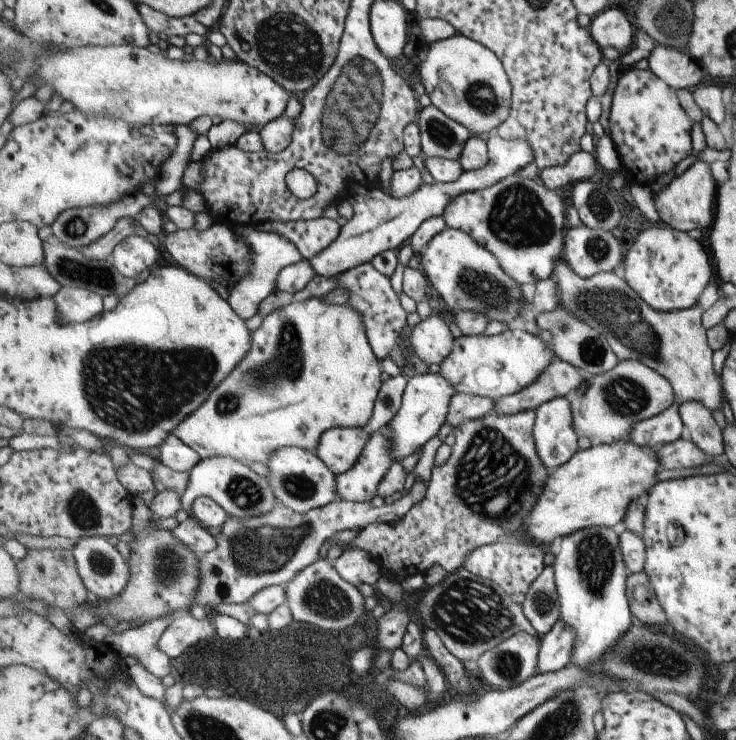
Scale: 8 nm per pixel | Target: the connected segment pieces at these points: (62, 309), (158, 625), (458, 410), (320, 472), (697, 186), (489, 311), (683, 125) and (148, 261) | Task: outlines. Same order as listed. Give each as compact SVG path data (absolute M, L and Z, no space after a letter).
M64 286L54 298L63 324L87 322L105 311L103 298L90 289Z
M175 614L161 616L161 618L151 620L151 622L145 623L138 628L129 629L120 634L106 636L103 642L117 650L122 662L126 662L129 656L131 656L131 658L137 658L149 673L152 673L161 680L168 674L172 675L173 664L171 664L172 658L169 658L169 656L159 648L159 640L161 640L161 636L163 636L165 630L173 623L174 618Z
M458 393L449 404L449 416L445 422L454 430L467 420L479 419L494 413L493 406L493 398Z
M283 446L279 448L271 460L264 463L267 466L265 478L271 484L278 504L291 508L299 513L307 513L311 510L323 507L337 501L337 475L333 474L317 453L305 450L301 446Z
M696 161L682 175L673 179L662 191L653 194L652 199L661 224L689 233L712 226L718 208L719 186L711 172L711 164Z
M447 226L425 246L419 257L428 281L453 312L481 312L487 314L490 322L518 325L525 304L521 284L509 276L492 251L470 233Z
M630 67L619 78L609 114L609 136L621 158L628 184L651 184L656 178L693 154L691 120L683 110L679 96L666 81L649 68Z
M137 234L127 236L124 242L119 242L112 255L114 266L125 277L133 278L151 266L155 267L159 260L159 250L147 238Z

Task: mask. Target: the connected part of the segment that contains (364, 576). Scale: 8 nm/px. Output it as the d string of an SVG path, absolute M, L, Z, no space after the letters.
M361 548L342 551L341 555L332 563L343 579L355 586L367 584L375 588L375 584L382 578L379 564L369 552L365 552Z

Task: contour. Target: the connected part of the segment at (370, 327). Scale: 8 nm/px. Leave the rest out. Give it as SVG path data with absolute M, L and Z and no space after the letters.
M361 264L339 276L339 286L347 288L351 294L351 308L363 312L363 320L367 324L367 336L370 337L371 347L379 361L389 358L397 340L405 336L407 328L407 312L402 306L400 296L393 290L389 277L383 276L373 264Z

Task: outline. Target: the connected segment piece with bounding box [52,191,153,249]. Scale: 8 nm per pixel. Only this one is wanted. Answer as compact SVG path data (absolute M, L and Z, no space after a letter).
M138 191L135 195L125 196L123 200L109 204L109 206L87 206L87 208L73 208L62 213L52 225L52 233L62 243L75 249L81 249L87 244L103 239L103 236L113 231L119 220L127 217L137 217L143 208L153 204L153 198Z

